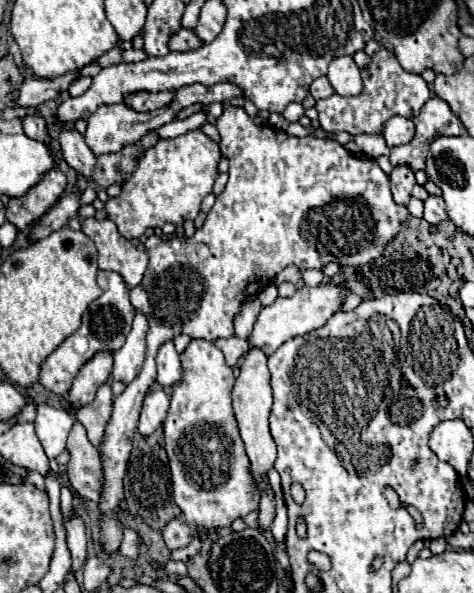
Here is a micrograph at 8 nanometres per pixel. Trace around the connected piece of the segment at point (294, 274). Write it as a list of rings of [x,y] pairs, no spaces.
[[[285,267],[277,277],[275,277],[275,285],[283,283],[283,281],[289,281],[289,283],[297,283],[301,279],[301,271],[297,271],[297,267]]]

